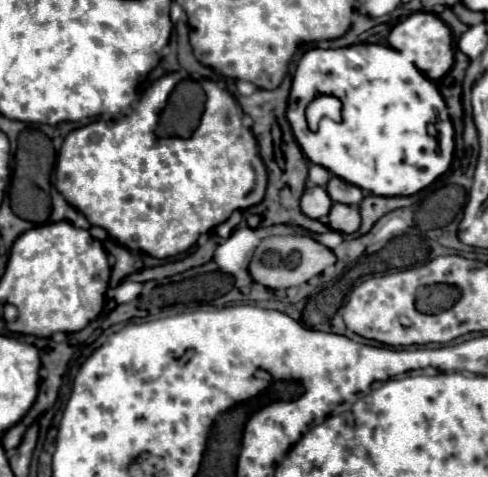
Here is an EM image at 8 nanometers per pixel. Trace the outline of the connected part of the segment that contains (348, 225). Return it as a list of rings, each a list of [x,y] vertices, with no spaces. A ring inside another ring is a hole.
[[[334,203],[330,209],[330,229],[340,231],[340,233],[356,233],[360,229],[360,213],[356,205],[342,205],[342,203]]]

